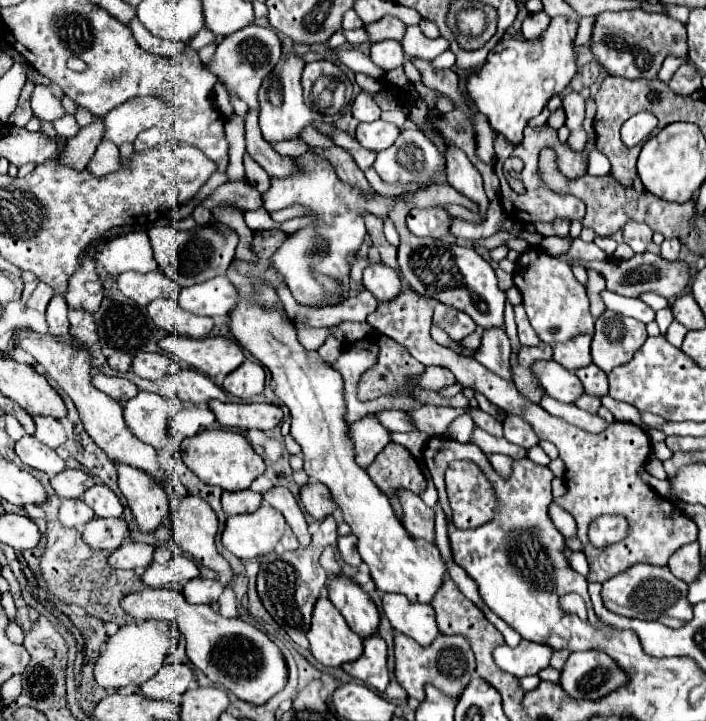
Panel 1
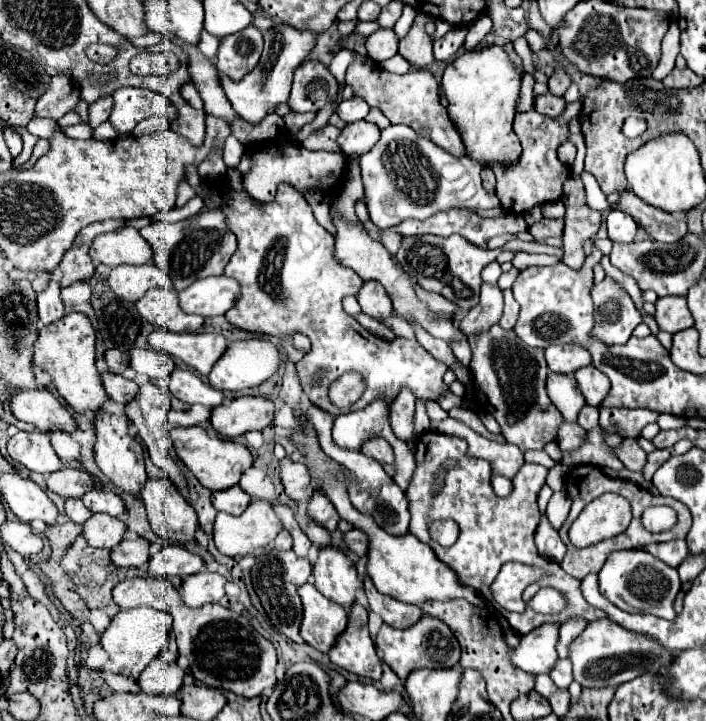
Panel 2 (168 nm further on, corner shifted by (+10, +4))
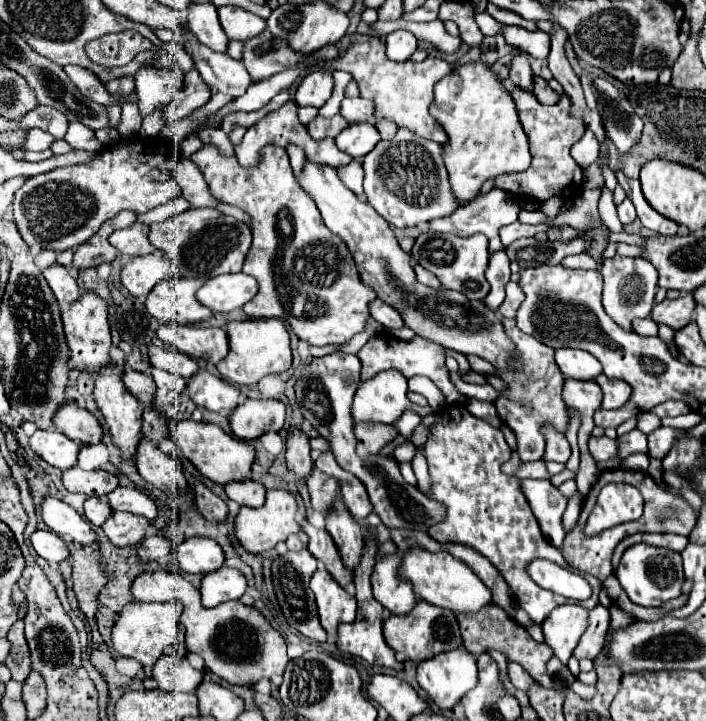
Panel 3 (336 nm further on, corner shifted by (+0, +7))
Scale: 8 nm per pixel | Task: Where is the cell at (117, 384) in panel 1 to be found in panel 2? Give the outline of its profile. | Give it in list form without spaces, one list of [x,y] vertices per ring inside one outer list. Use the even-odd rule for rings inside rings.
[[[111,372],[101,374],[101,382],[103,382],[109,398],[119,404],[127,404],[129,400],[133,400],[139,390],[139,386],[133,380],[127,380],[127,378],[123,378],[119,374],[111,374]]]

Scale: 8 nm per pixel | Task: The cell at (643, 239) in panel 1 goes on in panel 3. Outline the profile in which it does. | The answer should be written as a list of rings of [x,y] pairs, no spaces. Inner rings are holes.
[[[625,197],[625,201],[617,207],[617,213],[619,213],[619,219],[621,219],[621,223],[623,223],[623,225],[625,225],[625,223],[635,221],[635,217],[637,217],[635,207],[633,207],[633,203],[631,203],[631,199],[629,199],[629,197]]]

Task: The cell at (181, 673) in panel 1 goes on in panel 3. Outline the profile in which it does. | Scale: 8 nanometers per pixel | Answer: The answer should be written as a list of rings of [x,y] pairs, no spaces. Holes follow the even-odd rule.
[[[163,655],[153,667],[153,679],[157,679],[159,689],[191,693],[203,681],[203,671],[191,667],[187,657]]]

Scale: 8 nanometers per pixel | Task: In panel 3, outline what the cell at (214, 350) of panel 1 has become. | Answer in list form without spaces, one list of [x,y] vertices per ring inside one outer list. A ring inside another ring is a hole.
[[[169,323],[157,329],[157,337],[185,355],[205,359],[213,365],[217,365],[229,353],[227,333],[221,327],[195,327]]]

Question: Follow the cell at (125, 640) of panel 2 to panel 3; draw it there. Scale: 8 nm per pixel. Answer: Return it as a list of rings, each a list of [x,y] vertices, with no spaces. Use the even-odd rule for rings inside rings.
[[[167,601],[167,603],[127,603],[123,611],[119,613],[119,619],[113,625],[111,639],[113,647],[123,657],[137,659],[143,667],[153,667],[157,659],[163,655],[165,647],[175,643],[175,629],[183,615],[183,603],[181,601]]]

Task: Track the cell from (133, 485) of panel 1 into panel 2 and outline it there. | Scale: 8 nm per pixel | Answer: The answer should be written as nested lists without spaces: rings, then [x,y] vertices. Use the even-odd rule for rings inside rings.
[[[101,412],[97,416],[95,422],[95,432],[97,432],[97,442],[95,442],[95,462],[99,466],[99,470],[125,494],[131,494],[135,498],[139,498],[141,488],[145,486],[147,474],[145,474],[145,464],[143,464],[143,450],[139,446],[139,442],[135,438],[129,436],[127,430],[129,422],[127,418],[121,416],[113,416],[109,412]]]

